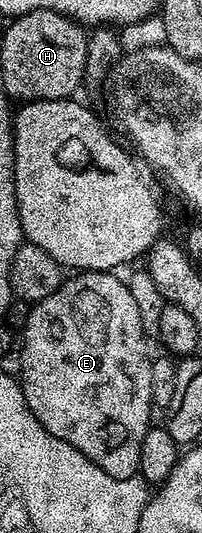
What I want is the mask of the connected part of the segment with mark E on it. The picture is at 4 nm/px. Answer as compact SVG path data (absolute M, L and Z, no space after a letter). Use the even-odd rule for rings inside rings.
M87 270L75 273L74 278L67 277L52 296L42 302L33 303L30 315L25 326L20 331L20 349L23 356L23 368L20 375L20 385L24 392L24 400L28 400L28 408L36 416L42 427L60 440L67 441L72 448L78 449L92 460L108 476L113 478L126 478L138 474L138 461L140 460L140 444L144 440L147 430L151 429L150 405L154 402L154 370L150 367L150 354L146 351L148 335L140 320L140 308L136 308L136 300L132 300L132 292L125 281L118 279L119 275L105 270Z

